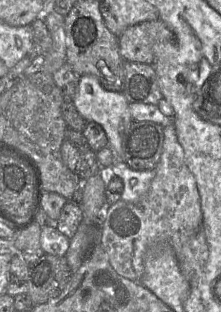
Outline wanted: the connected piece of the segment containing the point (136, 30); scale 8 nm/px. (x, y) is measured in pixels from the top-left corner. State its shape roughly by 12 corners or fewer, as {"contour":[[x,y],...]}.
{"contour":[[160,19],[118,36],[123,59],[153,64],[154,45],[175,41]]}

